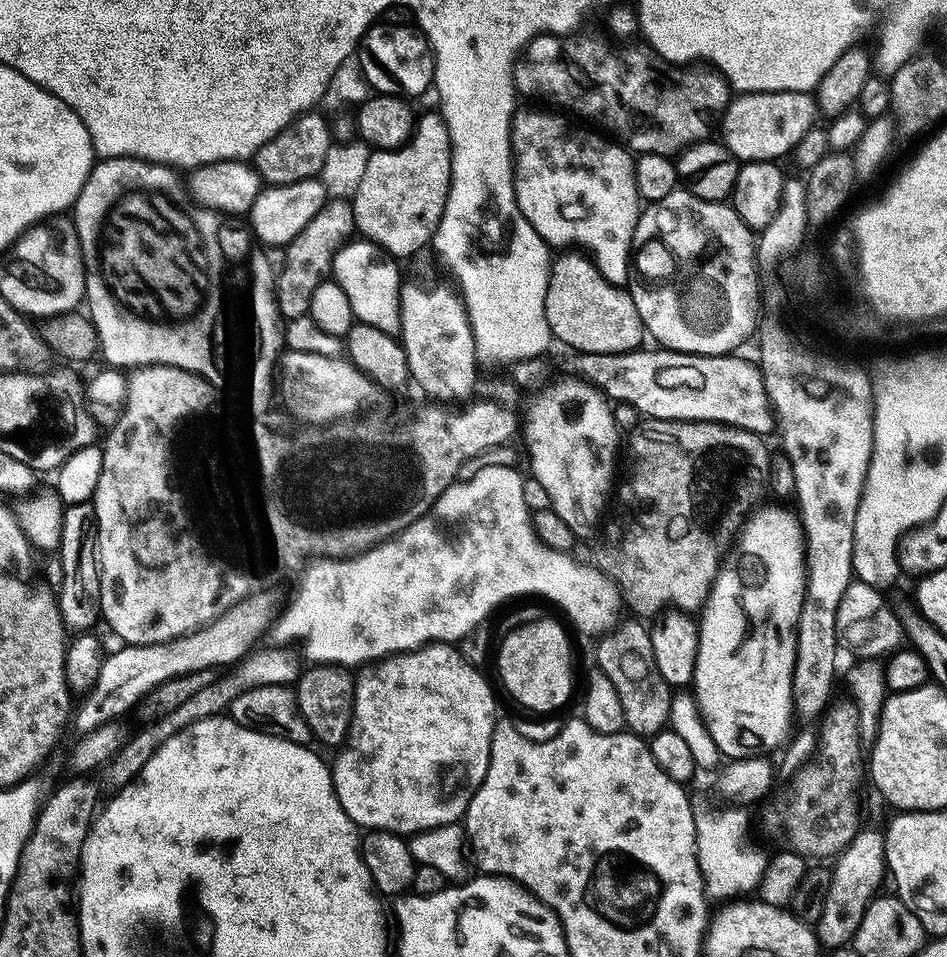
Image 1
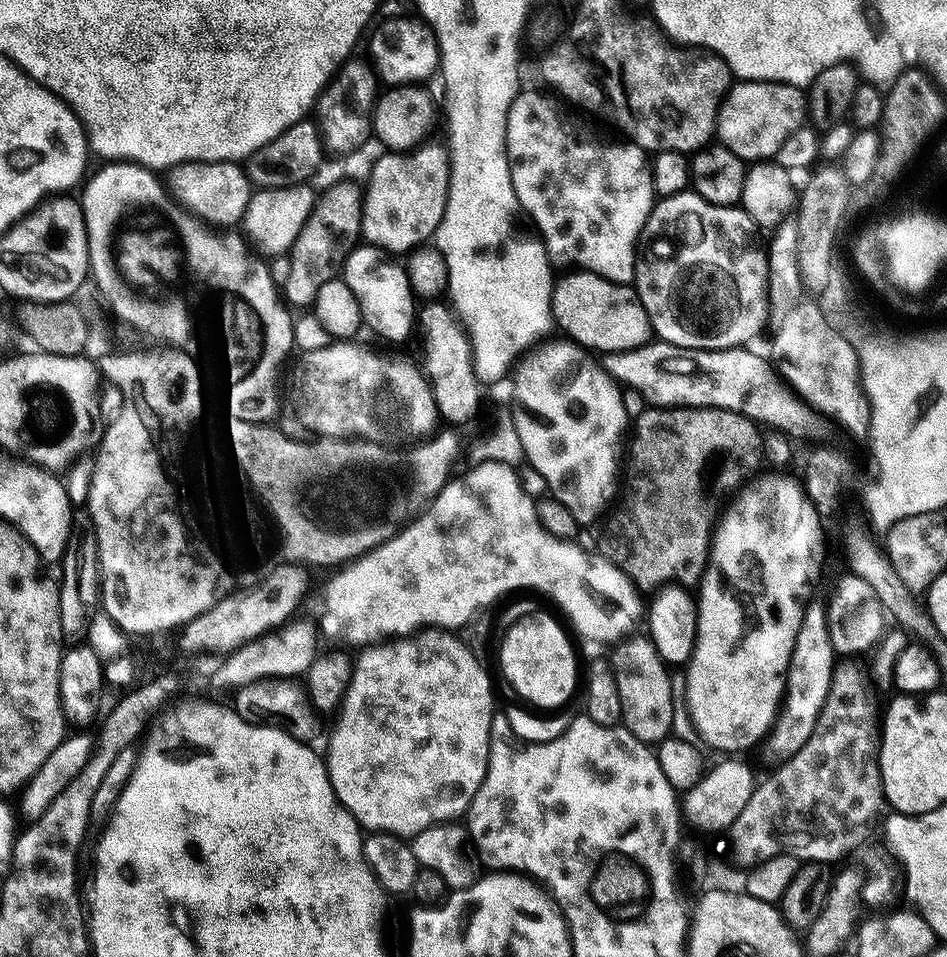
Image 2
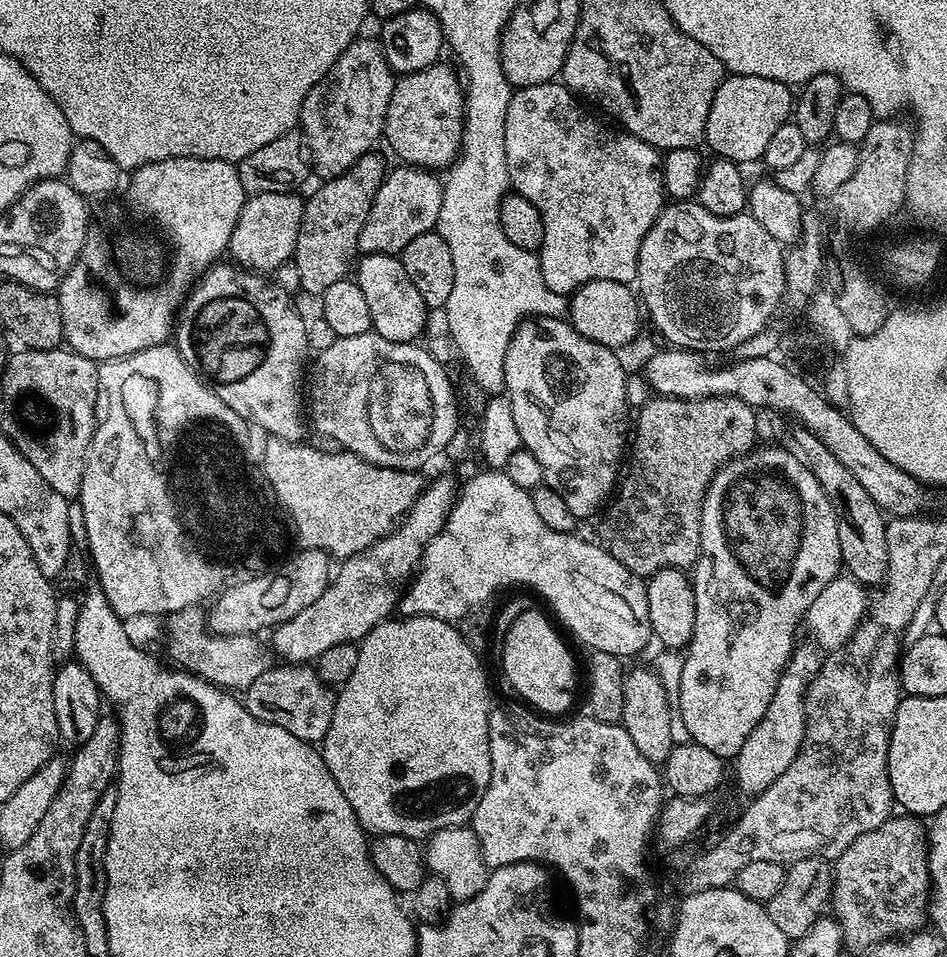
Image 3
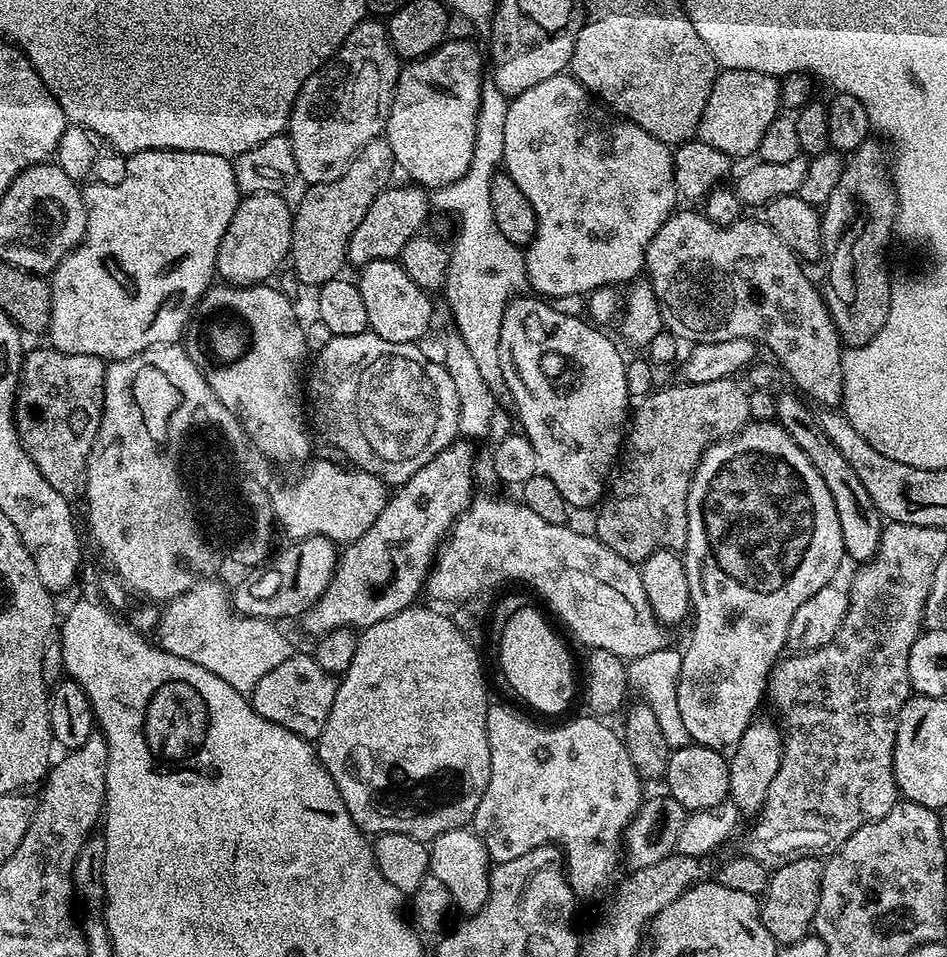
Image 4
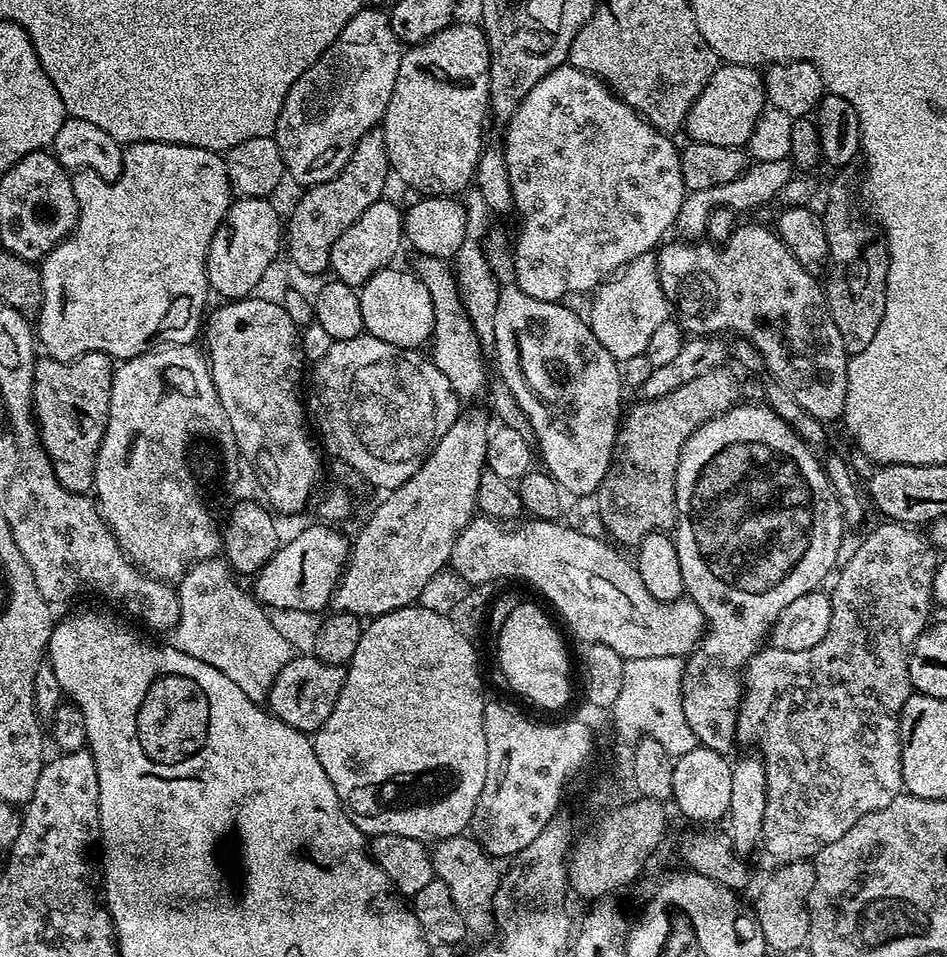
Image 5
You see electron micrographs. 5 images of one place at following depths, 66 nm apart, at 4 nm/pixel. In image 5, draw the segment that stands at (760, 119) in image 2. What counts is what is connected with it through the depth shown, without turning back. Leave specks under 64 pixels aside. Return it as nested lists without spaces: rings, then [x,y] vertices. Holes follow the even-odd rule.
[[[725,63],[717,67],[702,94],[692,104],[684,130],[693,143],[743,147],[752,136],[757,118],[764,112],[766,105],[763,75],[751,65]]]

